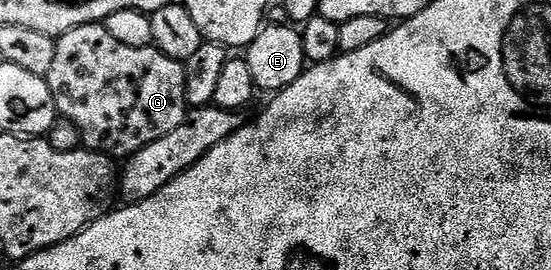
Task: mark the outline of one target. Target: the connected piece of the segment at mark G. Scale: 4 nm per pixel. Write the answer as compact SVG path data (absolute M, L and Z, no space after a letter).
M101 23L85 24L57 37L56 59L45 77L59 117L74 123L91 152L103 152L111 158L135 156L186 120L183 61L168 58L153 46L124 46Z

